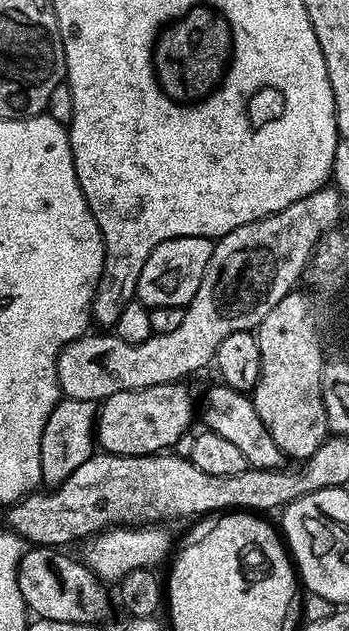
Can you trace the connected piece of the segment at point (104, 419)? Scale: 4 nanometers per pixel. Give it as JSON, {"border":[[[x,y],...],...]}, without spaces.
{"border":[[[169,382],[168,384],[156,384],[152,388],[140,388],[139,390],[133,390],[132,392],[116,392],[116,396],[107,398],[105,402],[101,403],[98,420],[96,423],[96,442],[99,447],[107,454],[160,454],[169,451],[175,444],[176,440],[180,439],[186,431],[191,429],[192,421],[196,418],[196,398],[190,395],[190,390],[186,387],[186,384],[182,382]]]}

